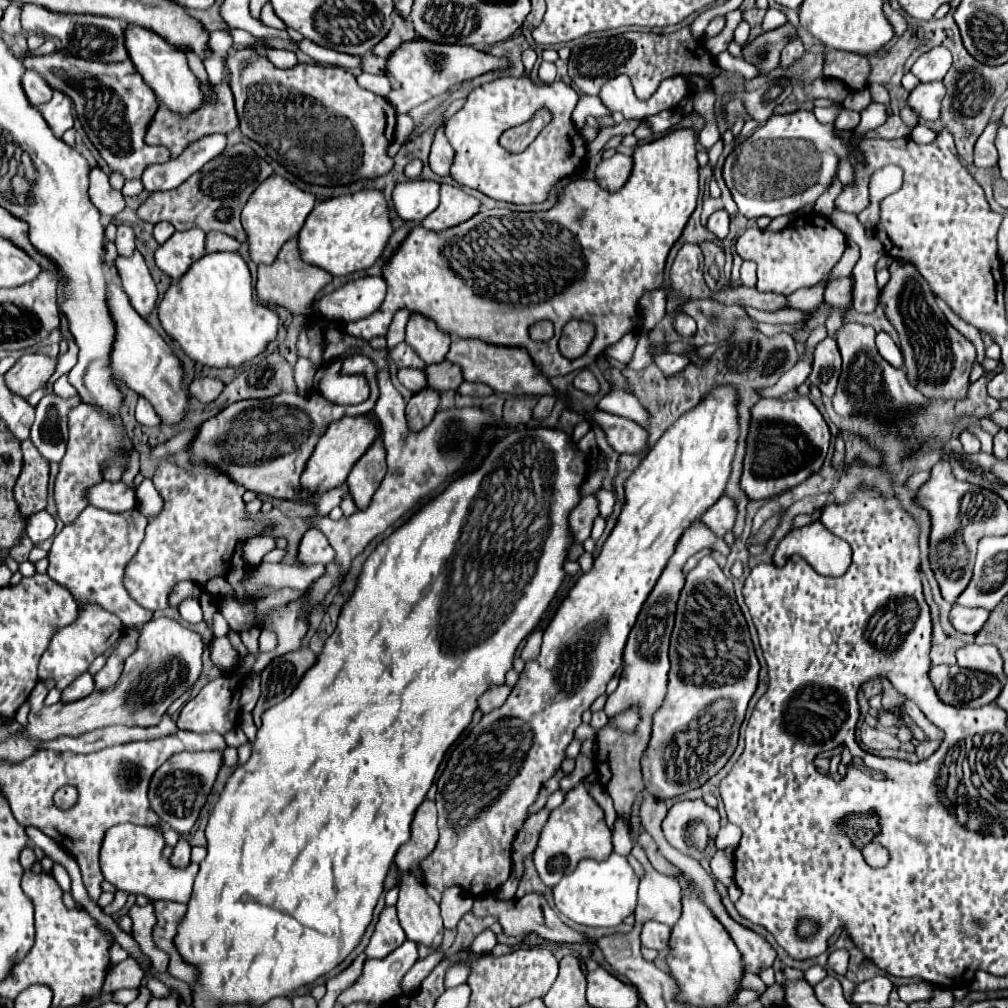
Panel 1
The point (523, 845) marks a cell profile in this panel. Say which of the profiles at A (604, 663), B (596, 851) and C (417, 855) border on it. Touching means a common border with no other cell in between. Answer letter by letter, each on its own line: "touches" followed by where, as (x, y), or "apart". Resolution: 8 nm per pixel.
A: touches (521, 828)
B: touches (540, 833)
C: apart

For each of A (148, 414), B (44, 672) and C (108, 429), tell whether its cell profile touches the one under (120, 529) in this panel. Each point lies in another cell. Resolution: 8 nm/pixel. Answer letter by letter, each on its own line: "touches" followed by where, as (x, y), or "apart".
A: apart
B: touches (105, 610)
C: touches (77, 515)

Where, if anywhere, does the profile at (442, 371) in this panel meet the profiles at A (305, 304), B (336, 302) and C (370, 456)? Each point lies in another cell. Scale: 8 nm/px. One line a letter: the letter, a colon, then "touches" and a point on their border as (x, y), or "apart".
A: apart
B: apart
C: apart

